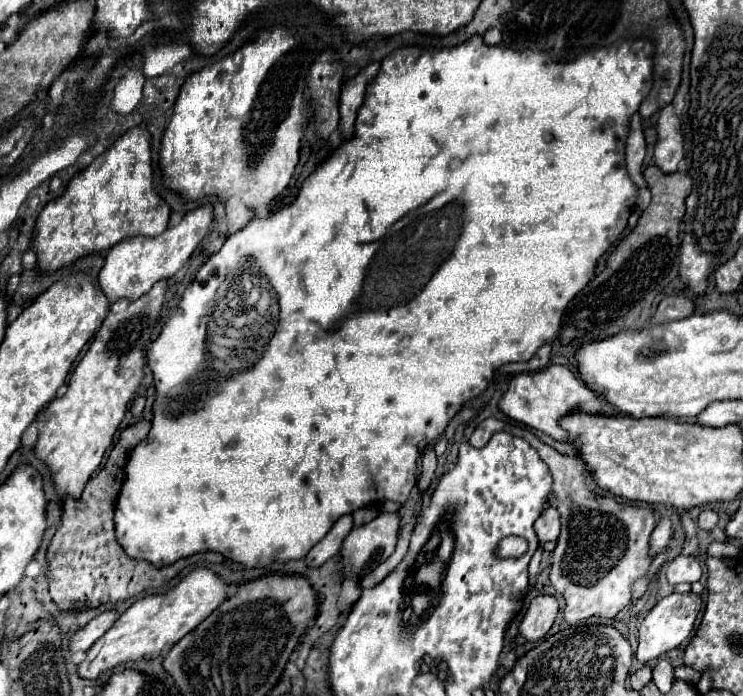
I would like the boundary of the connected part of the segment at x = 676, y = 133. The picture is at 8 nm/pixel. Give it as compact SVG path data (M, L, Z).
M665 106L661 110L659 122L657 122L657 146L655 146L655 164L661 166L663 172L675 172L679 162L685 156L683 150L683 132L681 122L673 110L673 106Z

